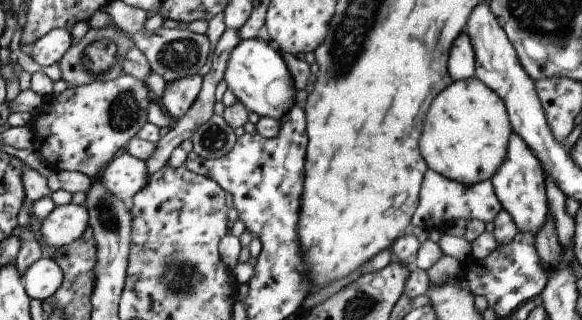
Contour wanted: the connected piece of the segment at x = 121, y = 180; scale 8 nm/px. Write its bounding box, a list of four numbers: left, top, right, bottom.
[99,151,148,199]

